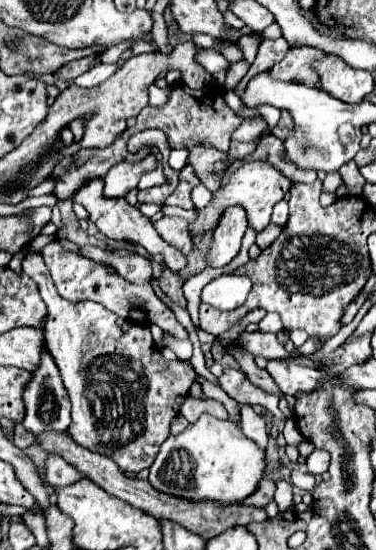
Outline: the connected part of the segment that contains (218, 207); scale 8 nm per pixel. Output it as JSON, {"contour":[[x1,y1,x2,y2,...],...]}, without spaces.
{"contour":[[254,161,254,163,244,163,242,167,238,167,230,179,214,193,214,197,210,199,210,203,204,207,204,209,196,209,198,211,198,217,188,225,188,233,192,239,198,239,200,235,216,229,224,209,232,207,232,205,240,205,244,211,246,211,246,217,248,217,248,227,252,227,256,233,260,233,262,229,268,227,270,223,270,215,272,215,272,209,274,205,288,193,290,189,290,181,280,173,276,171,272,165,264,163,264,161]]}

